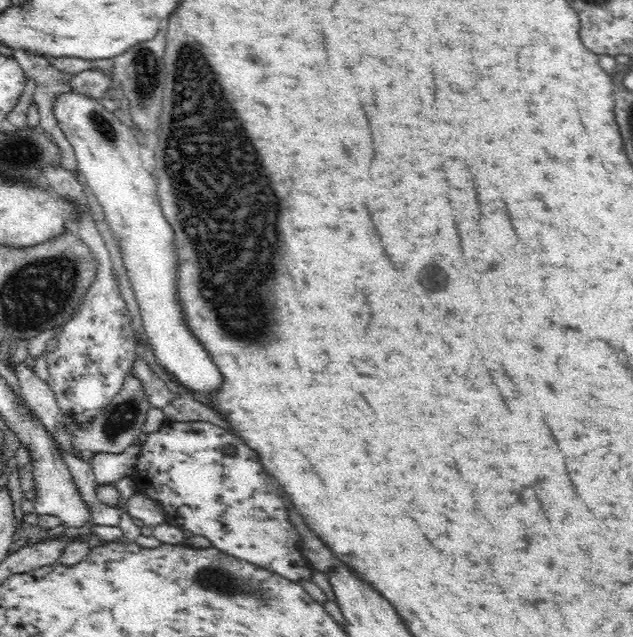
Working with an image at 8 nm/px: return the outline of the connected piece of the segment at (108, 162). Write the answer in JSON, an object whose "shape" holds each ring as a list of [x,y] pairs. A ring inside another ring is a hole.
{"shape":[[[70,93],[60,97],[56,103],[53,100],[53,117],[60,126],[64,137],[72,146],[74,156],[78,161],[77,168],[86,179],[88,187],[94,191],[94,197],[104,209],[106,221],[112,227],[114,239],[120,245],[122,259],[128,271],[128,279],[132,283],[132,289],[136,298],[136,303],[140,310],[144,333],[147,335],[149,344],[157,362],[169,371],[177,381],[177,385],[182,385],[198,395],[208,397],[210,393],[216,393],[222,387],[222,373],[218,367],[212,363],[210,353],[204,349],[204,345],[190,333],[182,305],[178,301],[178,285],[176,285],[176,273],[178,273],[178,257],[174,251],[174,229],[166,221],[164,213],[160,211],[160,201],[156,199],[156,181],[148,175],[148,171],[142,165],[140,159],[140,145],[136,141],[136,136],[132,130],[123,125],[116,114],[107,111],[98,101],[91,97],[86,97],[81,93]]]}

